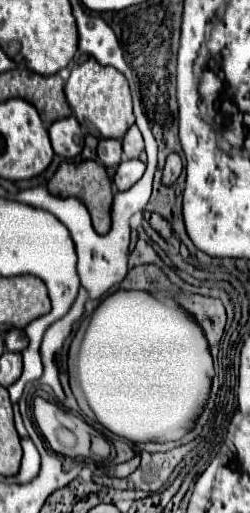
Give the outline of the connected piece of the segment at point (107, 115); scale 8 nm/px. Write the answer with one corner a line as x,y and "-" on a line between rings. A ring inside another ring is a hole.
80,54
80,58
74,62
64,92
74,114
80,120
92,122
102,138
118,138
118,140
124,138
124,134
128,132
128,110
130,110
130,126
134,124
132,98
124,74
112,66
98,64
88,54

